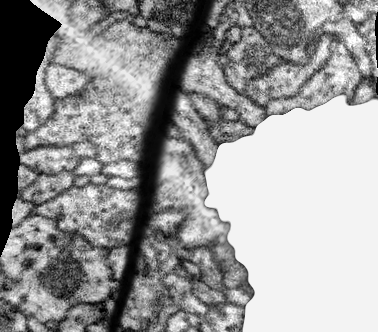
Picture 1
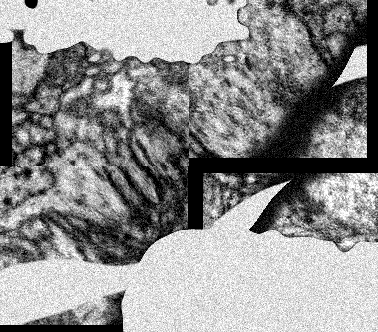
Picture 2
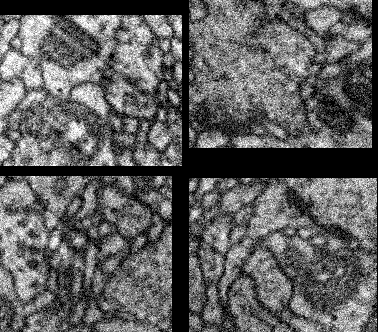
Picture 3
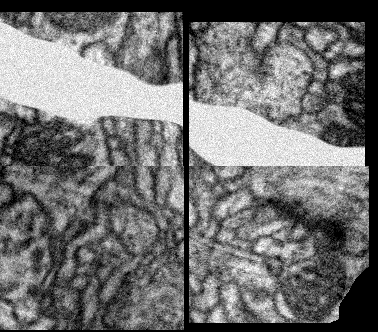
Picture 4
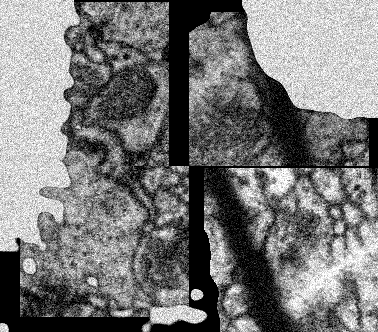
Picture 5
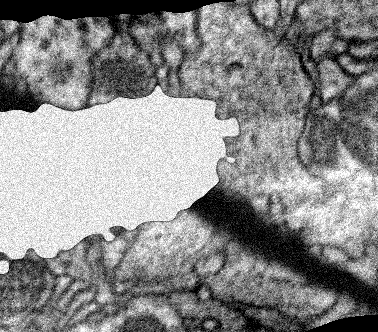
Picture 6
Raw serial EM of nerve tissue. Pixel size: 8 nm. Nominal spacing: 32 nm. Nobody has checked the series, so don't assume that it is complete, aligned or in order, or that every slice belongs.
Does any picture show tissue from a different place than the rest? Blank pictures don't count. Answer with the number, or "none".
none

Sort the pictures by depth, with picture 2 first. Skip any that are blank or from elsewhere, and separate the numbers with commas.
2, 6, 5, 1, 3, 4

